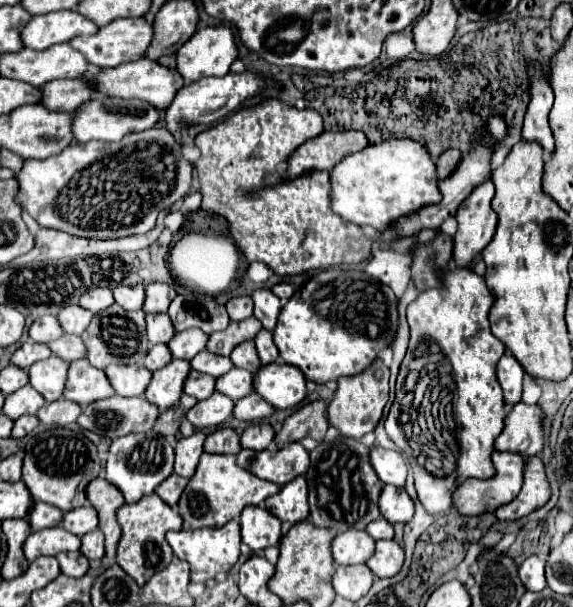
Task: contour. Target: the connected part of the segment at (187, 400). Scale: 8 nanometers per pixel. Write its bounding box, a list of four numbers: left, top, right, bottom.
[153,395,197,435]

